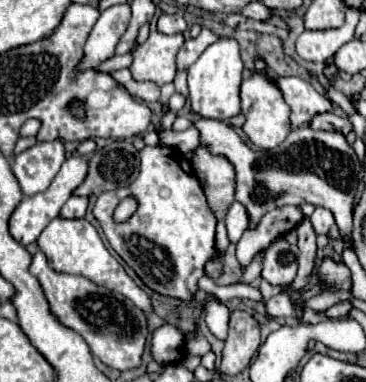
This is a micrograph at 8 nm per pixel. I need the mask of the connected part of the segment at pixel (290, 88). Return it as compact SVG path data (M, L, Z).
M278 77L276 79L280 91L284 93L286 103L290 105L290 123L294 127L302 127L312 121L314 115L334 111L341 117L346 117L346 113L340 107L332 107L330 99L326 95L320 95L308 81L298 79L298 77Z

